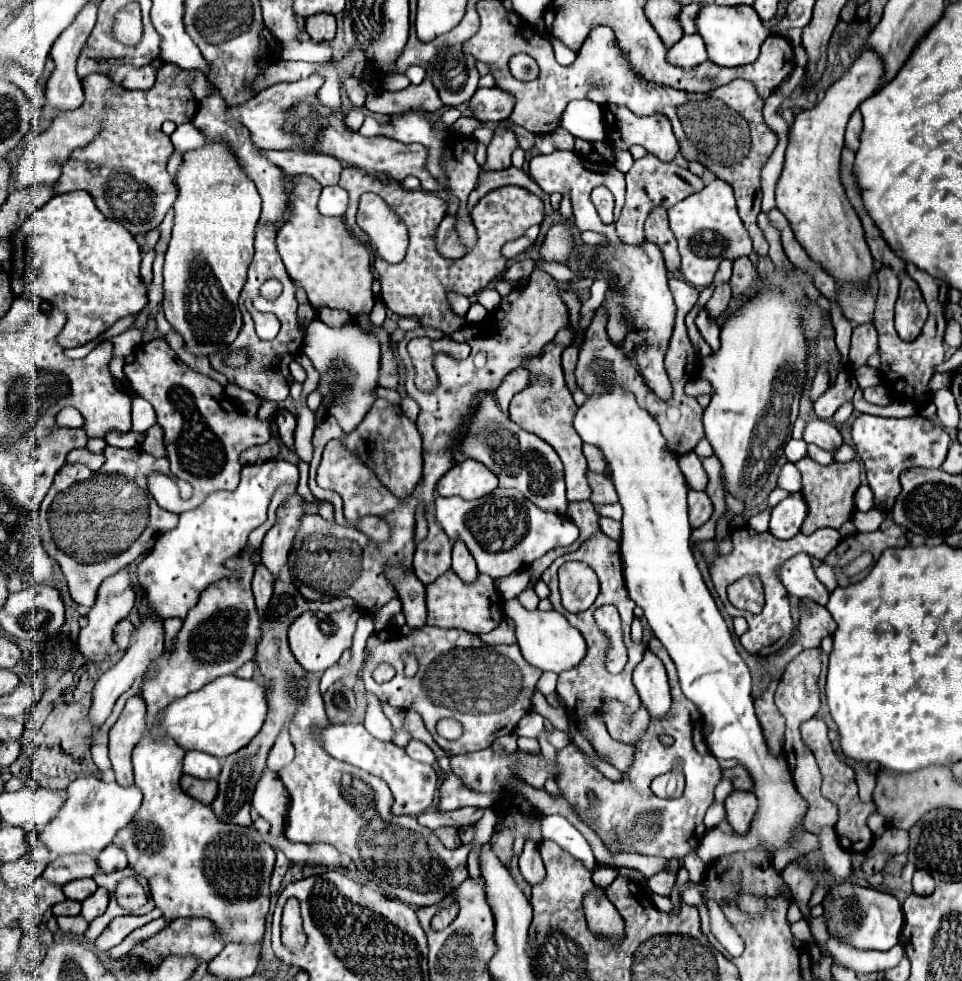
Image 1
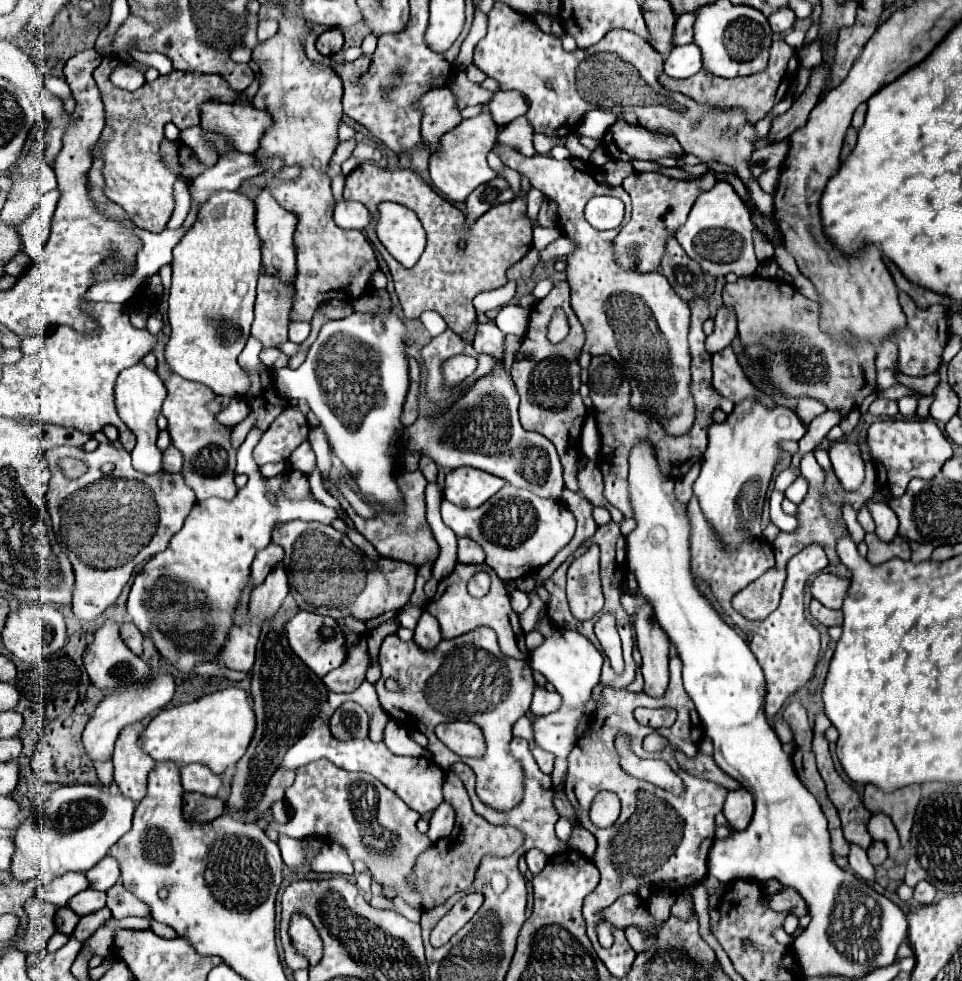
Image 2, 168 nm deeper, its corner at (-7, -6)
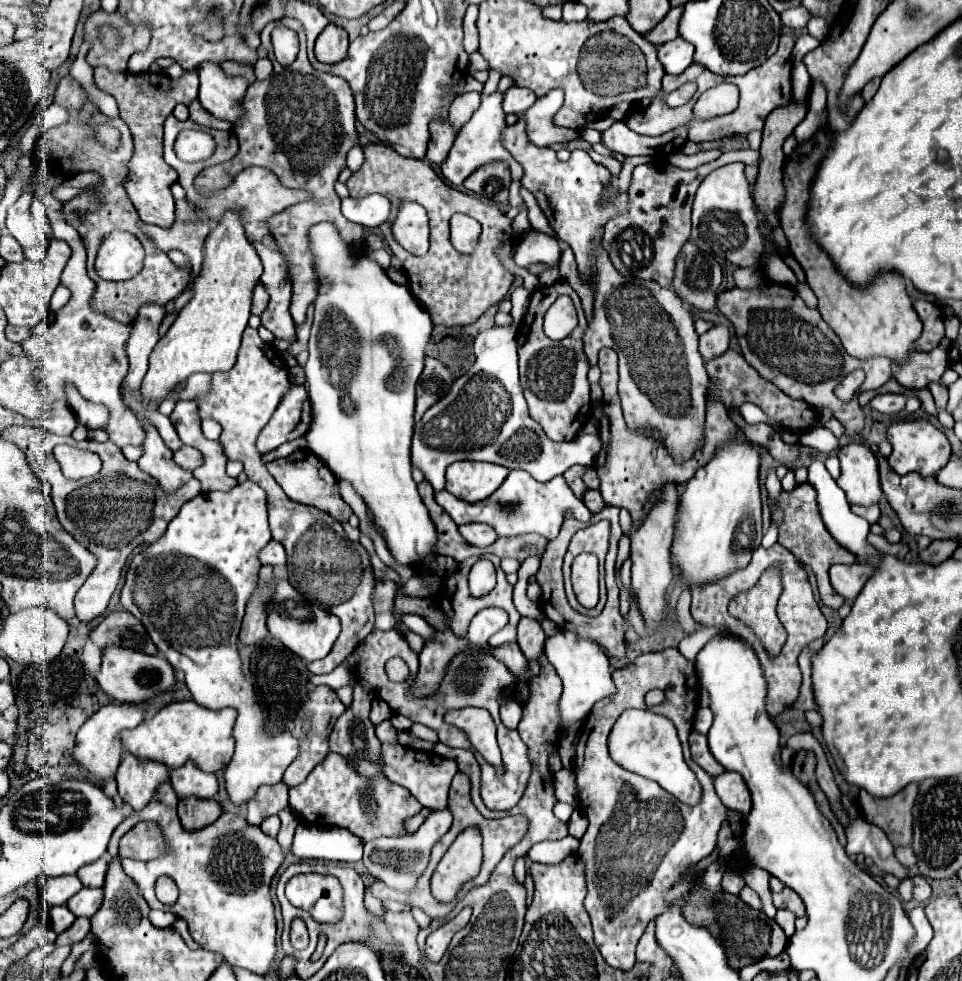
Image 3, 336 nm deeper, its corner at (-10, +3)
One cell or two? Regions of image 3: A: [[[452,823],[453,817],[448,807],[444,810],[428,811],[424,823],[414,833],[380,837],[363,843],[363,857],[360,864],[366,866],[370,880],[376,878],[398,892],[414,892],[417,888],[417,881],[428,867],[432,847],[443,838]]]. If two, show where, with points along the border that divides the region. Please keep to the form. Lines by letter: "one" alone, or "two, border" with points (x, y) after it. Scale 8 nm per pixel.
A: one

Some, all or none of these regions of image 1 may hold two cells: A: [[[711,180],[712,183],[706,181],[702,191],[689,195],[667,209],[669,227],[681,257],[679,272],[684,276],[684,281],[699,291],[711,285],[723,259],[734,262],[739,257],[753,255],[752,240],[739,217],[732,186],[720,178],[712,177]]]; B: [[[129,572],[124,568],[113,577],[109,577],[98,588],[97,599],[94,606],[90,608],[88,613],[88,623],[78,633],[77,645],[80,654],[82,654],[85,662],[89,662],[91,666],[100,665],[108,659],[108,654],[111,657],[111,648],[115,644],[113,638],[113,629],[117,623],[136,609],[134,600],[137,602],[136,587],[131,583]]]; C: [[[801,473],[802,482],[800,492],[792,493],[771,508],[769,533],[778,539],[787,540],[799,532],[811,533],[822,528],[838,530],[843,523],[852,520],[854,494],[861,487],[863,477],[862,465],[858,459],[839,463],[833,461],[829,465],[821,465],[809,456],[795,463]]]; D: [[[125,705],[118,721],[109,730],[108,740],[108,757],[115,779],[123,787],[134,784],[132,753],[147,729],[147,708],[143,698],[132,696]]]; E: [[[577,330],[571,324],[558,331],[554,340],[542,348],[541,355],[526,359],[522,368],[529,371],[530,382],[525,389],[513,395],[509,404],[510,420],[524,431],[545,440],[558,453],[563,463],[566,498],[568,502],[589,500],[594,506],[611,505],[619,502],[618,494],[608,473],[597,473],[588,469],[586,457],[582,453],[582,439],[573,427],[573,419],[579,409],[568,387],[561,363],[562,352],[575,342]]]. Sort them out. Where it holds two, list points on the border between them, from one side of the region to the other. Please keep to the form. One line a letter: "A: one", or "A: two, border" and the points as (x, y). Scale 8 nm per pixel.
A: one
B: one
C: two, border (800, 492), (806, 506), (806, 514), (801, 522), (800, 531)
D: one
E: two, border (588, 469), (586, 471), (586, 479), (590, 489), (589, 499)

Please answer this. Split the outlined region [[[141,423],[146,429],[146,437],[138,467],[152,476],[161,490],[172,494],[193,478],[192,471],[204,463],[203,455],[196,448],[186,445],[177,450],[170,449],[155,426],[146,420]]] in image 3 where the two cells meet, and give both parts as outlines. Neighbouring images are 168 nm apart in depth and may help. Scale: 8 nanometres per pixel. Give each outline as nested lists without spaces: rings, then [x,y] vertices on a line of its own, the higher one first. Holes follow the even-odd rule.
[[[146,420],[141,423],[146,429],[146,437],[143,455],[137,462],[138,467],[152,476],[161,490],[172,494],[193,478],[192,471],[184,470],[176,464],[173,458],[174,450],[166,446],[155,426]]]
[[[182,445],[181,448],[173,451],[173,458],[184,470],[193,471],[204,463],[203,455],[196,448]]]

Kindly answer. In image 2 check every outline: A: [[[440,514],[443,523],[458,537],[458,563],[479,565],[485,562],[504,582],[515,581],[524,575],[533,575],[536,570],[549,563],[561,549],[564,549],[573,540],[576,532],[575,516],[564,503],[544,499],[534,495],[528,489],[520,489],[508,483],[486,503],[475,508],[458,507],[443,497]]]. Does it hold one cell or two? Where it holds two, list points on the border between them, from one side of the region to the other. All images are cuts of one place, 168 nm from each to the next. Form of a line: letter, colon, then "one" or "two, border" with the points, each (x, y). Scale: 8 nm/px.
A: two, border (458, 538), (462, 536), (472, 538), (483, 551), (485, 561)

